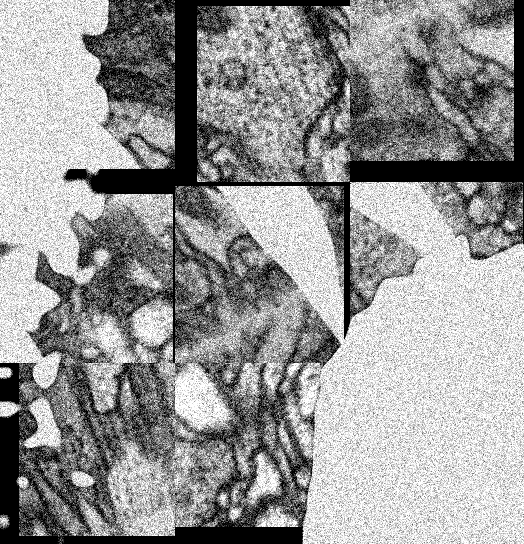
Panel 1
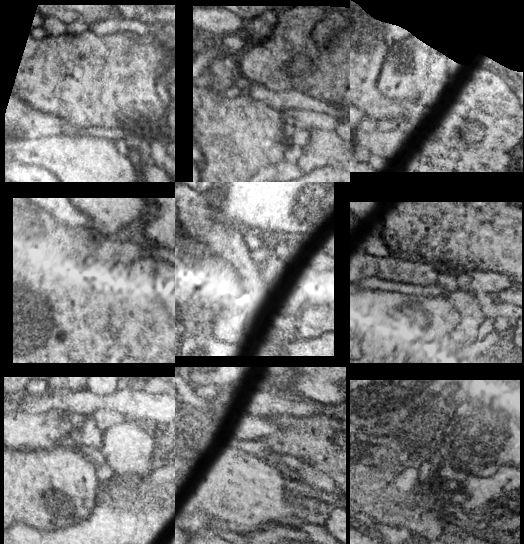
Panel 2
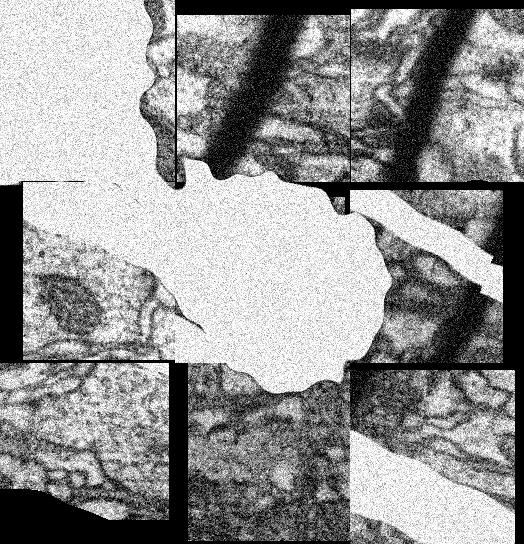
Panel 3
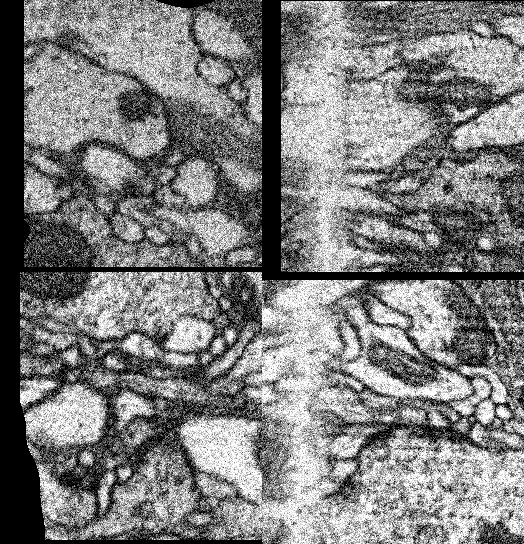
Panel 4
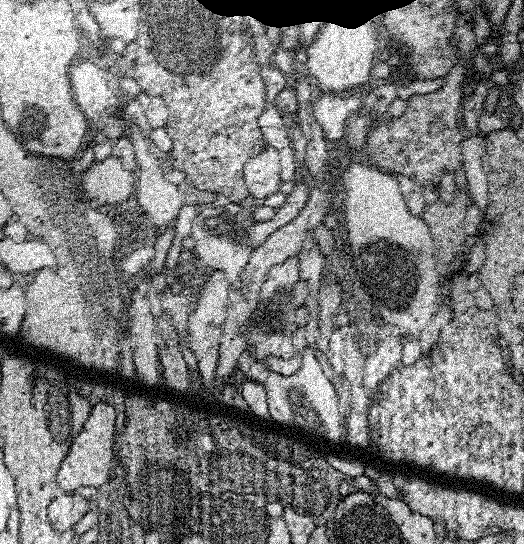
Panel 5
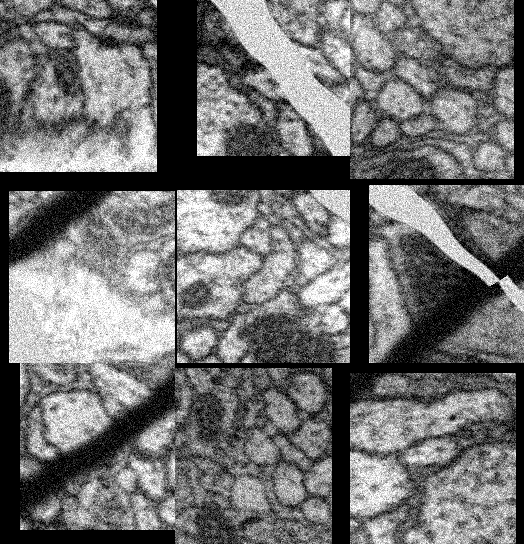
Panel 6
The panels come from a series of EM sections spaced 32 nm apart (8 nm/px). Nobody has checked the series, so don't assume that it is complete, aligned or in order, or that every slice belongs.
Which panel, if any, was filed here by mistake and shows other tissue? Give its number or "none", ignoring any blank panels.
6

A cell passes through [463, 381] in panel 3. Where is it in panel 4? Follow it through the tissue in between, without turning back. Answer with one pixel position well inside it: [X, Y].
[380, 312]

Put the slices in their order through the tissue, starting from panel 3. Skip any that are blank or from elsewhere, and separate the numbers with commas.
3, 2, 1, 5, 4

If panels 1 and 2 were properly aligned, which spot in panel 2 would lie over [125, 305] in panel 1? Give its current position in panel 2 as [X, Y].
[164, 439]

